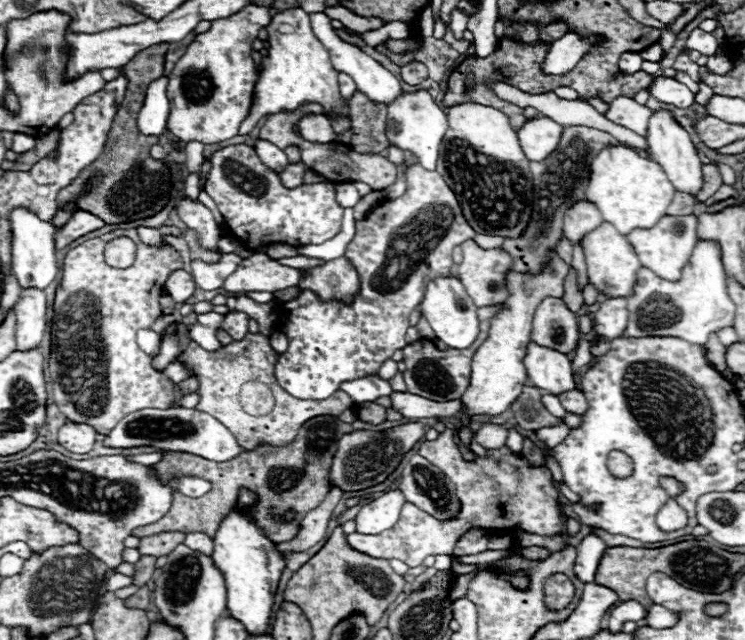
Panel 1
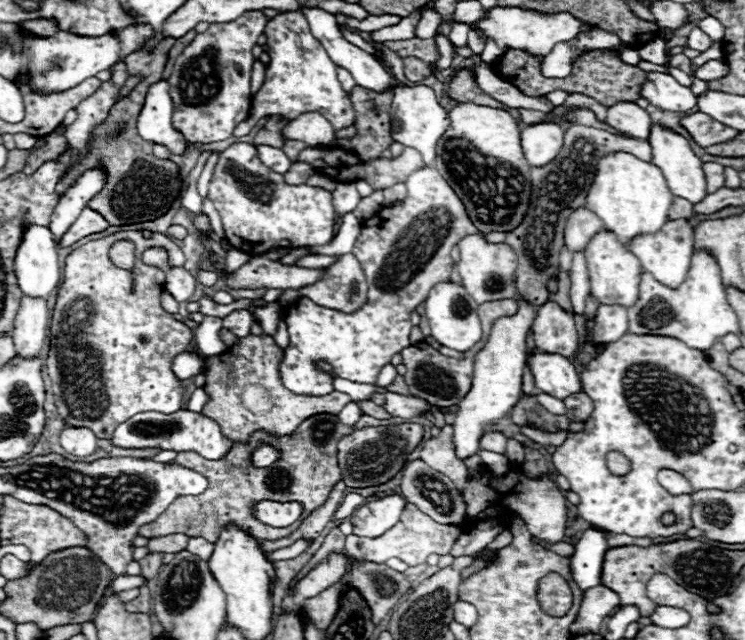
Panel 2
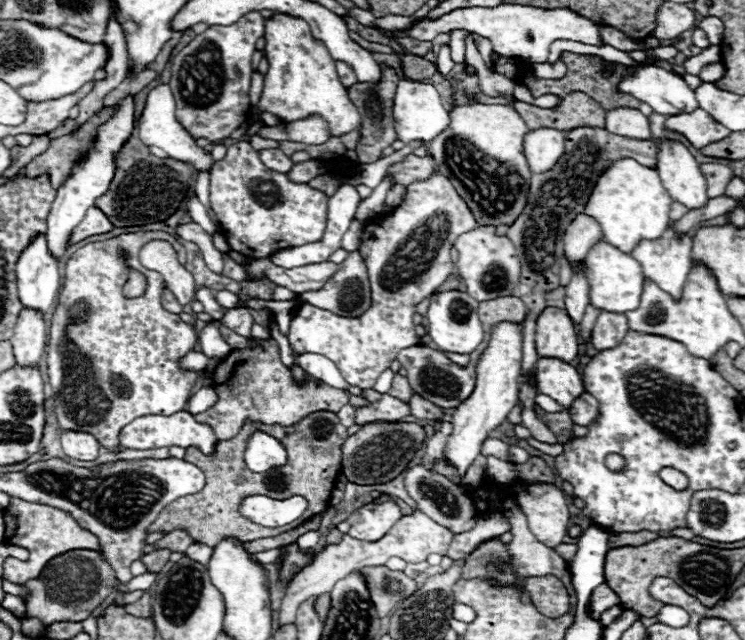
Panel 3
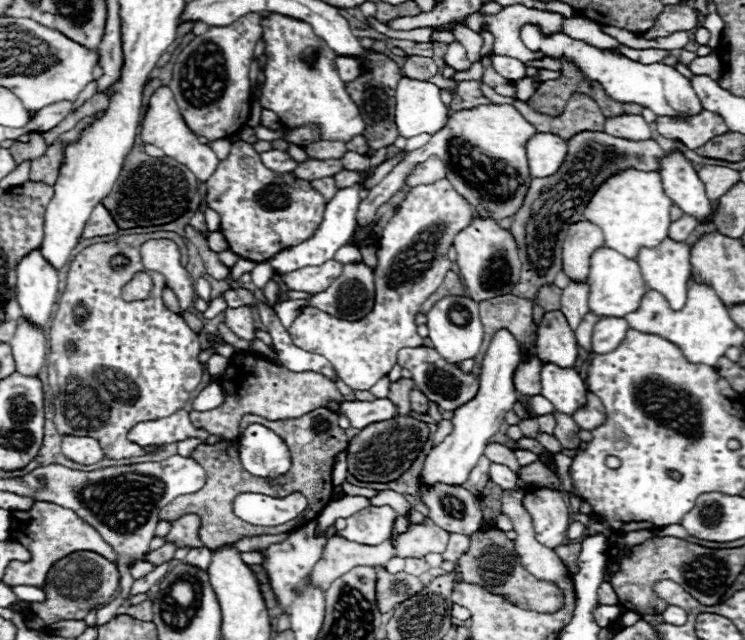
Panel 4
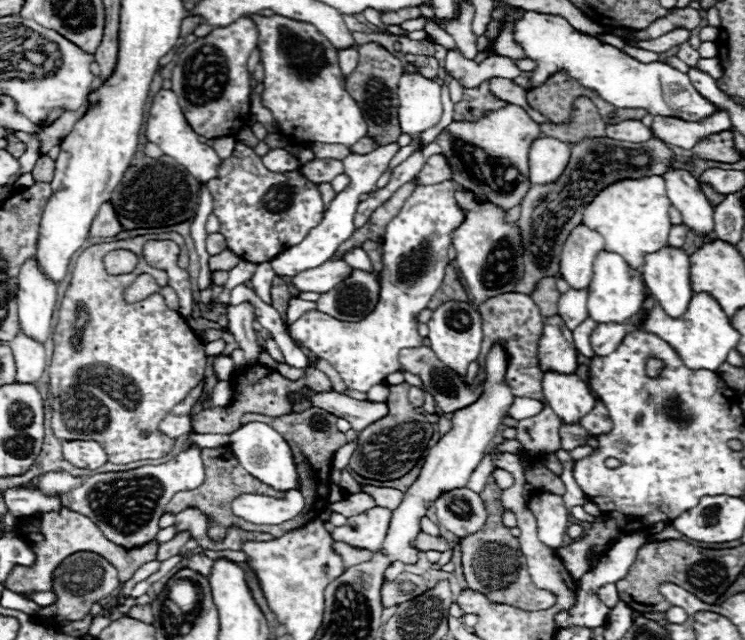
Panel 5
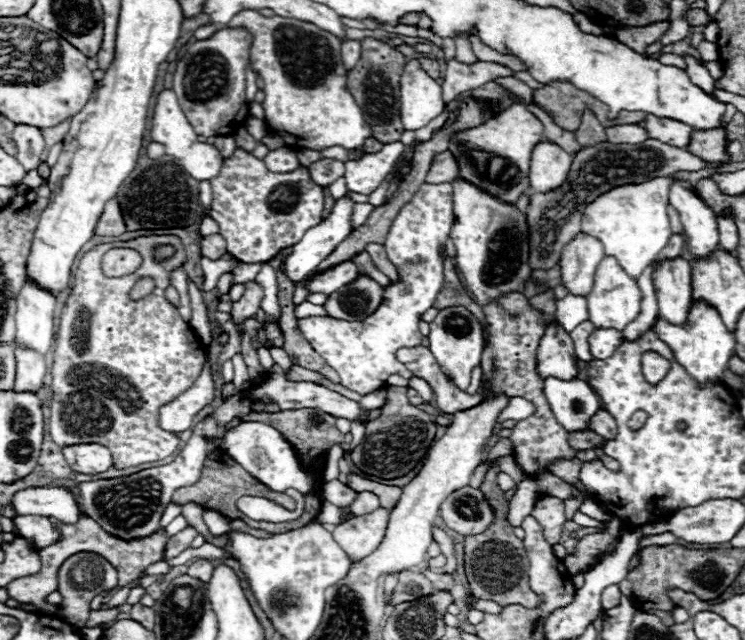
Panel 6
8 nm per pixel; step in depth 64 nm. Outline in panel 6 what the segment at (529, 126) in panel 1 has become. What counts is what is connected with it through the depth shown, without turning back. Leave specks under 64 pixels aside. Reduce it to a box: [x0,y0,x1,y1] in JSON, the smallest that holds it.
[530,140,572,190]

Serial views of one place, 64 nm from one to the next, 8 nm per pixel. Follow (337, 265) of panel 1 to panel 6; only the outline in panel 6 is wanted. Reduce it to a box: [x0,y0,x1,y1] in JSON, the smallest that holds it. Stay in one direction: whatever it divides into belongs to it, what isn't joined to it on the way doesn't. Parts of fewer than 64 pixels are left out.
[324,276,382,320]

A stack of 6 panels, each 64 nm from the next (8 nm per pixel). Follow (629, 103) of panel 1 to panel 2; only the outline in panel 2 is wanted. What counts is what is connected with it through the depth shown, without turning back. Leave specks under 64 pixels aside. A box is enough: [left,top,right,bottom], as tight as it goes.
[606,102,650,140]

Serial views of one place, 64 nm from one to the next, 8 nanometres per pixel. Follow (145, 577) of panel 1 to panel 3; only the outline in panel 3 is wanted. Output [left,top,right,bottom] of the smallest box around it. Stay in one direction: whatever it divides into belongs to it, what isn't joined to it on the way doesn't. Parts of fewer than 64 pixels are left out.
[142,550,172,572]

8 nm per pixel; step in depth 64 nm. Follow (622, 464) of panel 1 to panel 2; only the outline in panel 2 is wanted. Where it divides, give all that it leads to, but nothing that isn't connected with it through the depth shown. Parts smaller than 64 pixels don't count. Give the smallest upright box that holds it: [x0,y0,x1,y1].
[606,452,630,476]

